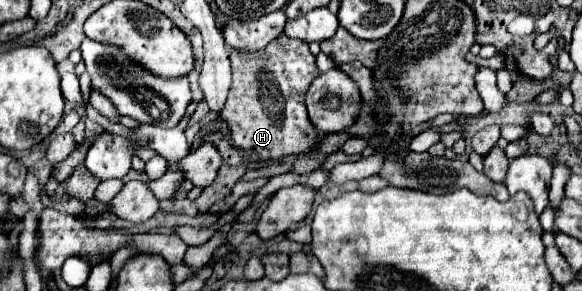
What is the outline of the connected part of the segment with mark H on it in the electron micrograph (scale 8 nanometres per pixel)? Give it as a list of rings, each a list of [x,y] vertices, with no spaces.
[[[281,35],[271,41],[265,51],[239,53],[231,49],[233,83],[221,117],[227,121],[233,145],[245,151],[243,163],[255,159],[281,159],[285,155],[303,155],[321,143],[319,131],[313,127],[305,107],[305,91],[319,75],[315,57],[301,39]]]

